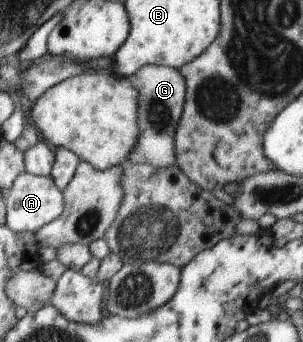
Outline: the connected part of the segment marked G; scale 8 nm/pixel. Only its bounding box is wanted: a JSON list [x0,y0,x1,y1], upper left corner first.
[124,64,187,167]

